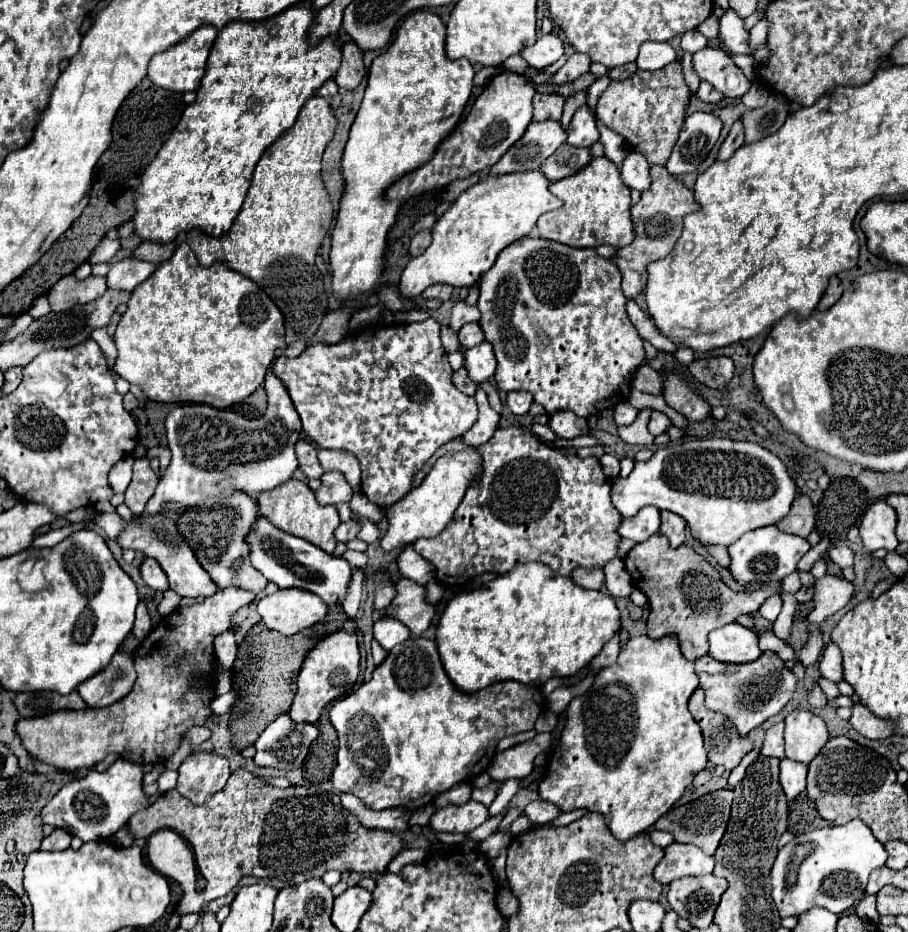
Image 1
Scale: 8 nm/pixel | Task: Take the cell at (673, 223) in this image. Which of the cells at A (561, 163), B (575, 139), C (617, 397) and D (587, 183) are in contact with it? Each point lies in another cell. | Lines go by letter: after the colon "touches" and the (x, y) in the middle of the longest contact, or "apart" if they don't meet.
A: apart
B: apart
C: touches (620, 279)
D: touches (632, 228)

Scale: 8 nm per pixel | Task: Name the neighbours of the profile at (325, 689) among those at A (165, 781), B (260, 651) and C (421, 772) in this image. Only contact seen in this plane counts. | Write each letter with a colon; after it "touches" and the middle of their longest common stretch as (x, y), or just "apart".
A: apart
B: touches (298, 673)
C: touches (339, 698)

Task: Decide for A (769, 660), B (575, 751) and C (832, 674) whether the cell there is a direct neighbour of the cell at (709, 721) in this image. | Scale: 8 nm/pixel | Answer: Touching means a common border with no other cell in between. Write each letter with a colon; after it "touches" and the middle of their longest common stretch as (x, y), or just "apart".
A: touches (720, 713)
B: touches (698, 724)
C: apart

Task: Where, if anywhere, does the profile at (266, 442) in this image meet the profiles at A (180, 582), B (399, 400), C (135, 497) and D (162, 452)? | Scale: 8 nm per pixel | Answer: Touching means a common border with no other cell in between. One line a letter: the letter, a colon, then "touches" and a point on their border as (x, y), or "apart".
A: touches (145, 518)
B: touches (290, 400)
C: touches (149, 498)
D: touches (169, 460)

